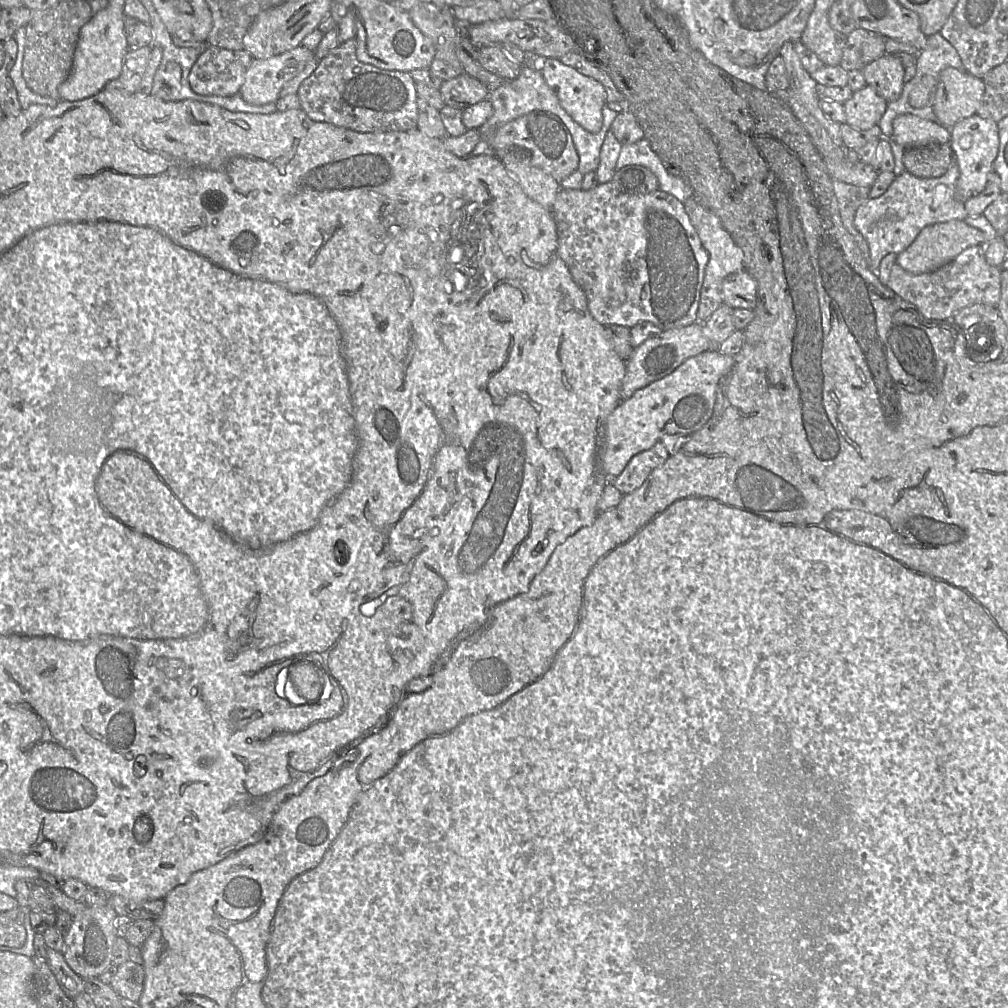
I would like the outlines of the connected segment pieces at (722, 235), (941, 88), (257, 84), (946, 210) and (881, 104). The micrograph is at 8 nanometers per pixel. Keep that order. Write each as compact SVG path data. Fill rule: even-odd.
M694 196L683 202L684 209L690 222L695 228L702 246L707 251L709 259L700 291L700 300L697 310L697 322L705 322L712 313L722 304L721 289L723 280L730 274L743 270L743 252L734 243L729 233L723 228L720 219L698 203Z
M953 67L943 69L939 75L933 104L937 119L944 126L953 127L960 120L976 114L984 91L985 86L982 79L968 72L961 72Z
M301 45L266 59L254 58L239 94L256 106L276 102L285 83L302 72L311 59L316 59L314 51Z
M953 154L953 161L950 164L947 172L937 178L928 178L928 179L921 179L921 178L917 178L915 176L913 176L912 174L910 174L907 171L904 171L903 173L901 173L899 176L896 176L896 178L894 179L894 181L892 182L892 184L889 186L889 188L887 189L887 191L881 195L878 198L875 199L867 199L867 201L865 203L863 203L861 206L859 206L859 208L856 211L855 217L854 217L854 227L863 235L863 237L866 239L868 246L869 246L869 251L870 251L870 263L869 263L869 268L877 273L877 270L880 266L880 262L881 260L889 253L895 253L895 254L899 254L902 251L904 251L905 249L907 249L912 243L913 241L916 239L916 237L918 236L918 234L921 232L921 230L929 225L933 225L933 224L938 224L938 223L944 223L944 222L948 222L951 220L964 220L966 219L966 217L968 216L965 208L964 208L964 203L956 200L955 198L955 191L956 191L956 184L958 181L960 175L960 171L959 171L959 167L958 164L956 162L956 160L954 159L954 154ZM938 185L945 185L947 187L947 191L945 194L945 197L940 205L940 207L938 209L933 210L932 209L932 202L933 202L933 196L934 196L934 189L938 186Z
M865 85L843 103L845 123L858 130L869 130L878 125L887 105L888 102L874 88Z

